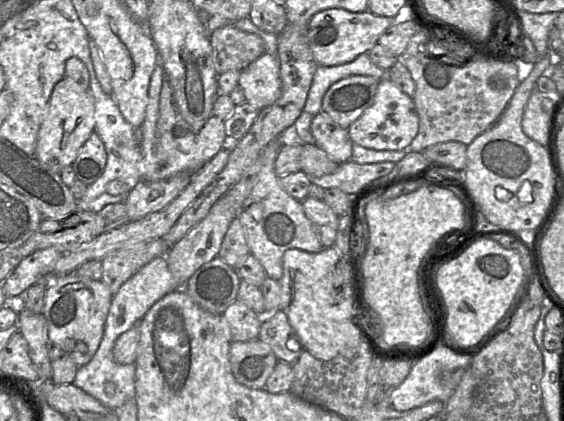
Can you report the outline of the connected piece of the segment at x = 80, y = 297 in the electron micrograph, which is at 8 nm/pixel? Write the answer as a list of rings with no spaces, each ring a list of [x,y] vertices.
[[[76,272],[50,280],[43,307],[48,337],[52,345],[59,346],[63,350],[67,340],[74,340],[75,348],[69,354],[78,367],[89,363],[96,353],[103,337],[112,299],[110,289],[102,280],[83,278]]]

